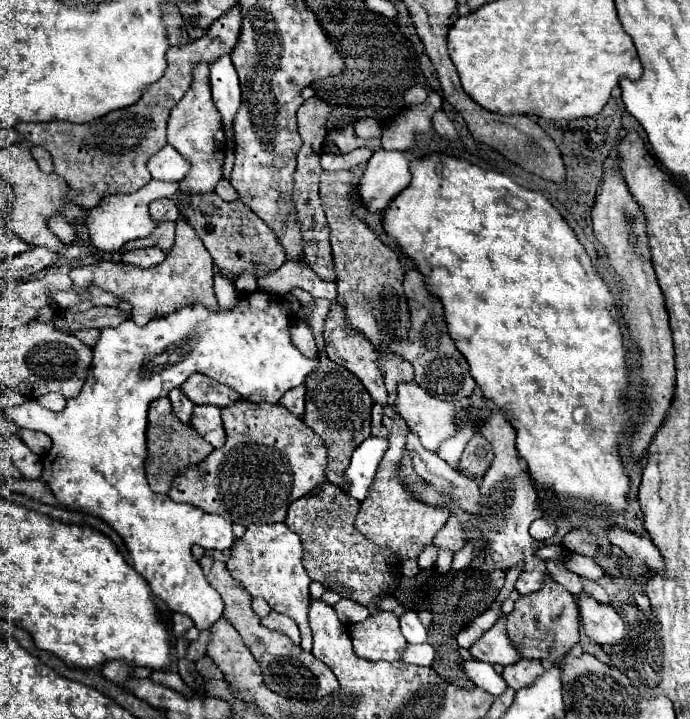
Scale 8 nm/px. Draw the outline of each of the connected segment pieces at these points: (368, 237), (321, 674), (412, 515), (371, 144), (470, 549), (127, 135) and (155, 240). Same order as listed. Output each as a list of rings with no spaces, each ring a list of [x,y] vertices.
[[[330,171],[320,177],[320,199],[330,227],[330,243],[336,265],[336,287],[344,311],[356,329],[360,329],[372,345],[384,351],[392,341],[406,339],[410,329],[410,309],[404,297],[404,267],[396,251],[386,247],[378,235],[360,221],[350,207],[352,171]]]
[[[204,555],[198,563],[200,563],[208,583],[222,595],[224,617],[236,627],[236,631],[240,633],[240,637],[244,639],[244,643],[248,645],[248,649],[252,651],[252,655],[260,663],[264,683],[270,691],[290,697],[290,699],[316,701],[326,695],[332,695],[334,691],[340,689],[336,675],[332,673],[332,669],[328,665],[318,661],[314,655],[302,651],[302,647],[292,645],[292,641],[286,635],[282,635],[280,631],[272,631],[272,629],[260,625],[260,619],[256,617],[256,613],[252,613],[252,605],[250,605],[252,597],[248,595],[246,589],[242,589],[240,581],[236,581],[232,577],[232,573],[228,573],[228,567],[224,561],[216,561],[216,559]]]
[[[396,411],[394,417],[384,417],[384,427],[388,433],[388,449],[380,459],[372,489],[368,497],[360,503],[360,511],[356,515],[356,529],[372,539],[376,545],[388,547],[398,559],[416,559],[422,549],[432,543],[436,531],[446,523],[450,511],[448,507],[434,507],[418,497],[414,497],[400,481],[400,461],[406,451],[406,437],[408,437],[408,423]]]
[[[344,125],[340,129],[332,129],[330,131],[330,139],[338,145],[340,153],[350,153],[350,151],[360,149],[360,147],[368,147],[372,151],[378,151],[380,145],[382,145],[380,139],[362,139],[362,137],[358,137],[352,125]]]
[[[466,543],[456,555],[454,555],[454,563],[452,563],[452,573],[464,569],[470,565],[470,561],[474,559],[474,545],[472,543]]]
[[[232,7],[226,15],[222,15],[210,25],[206,37],[196,39],[188,45],[170,47],[166,53],[168,69],[162,75],[162,79],[152,83],[142,93],[140,101],[130,107],[112,111],[106,117],[82,125],[68,121],[20,123],[16,131],[26,141],[44,147],[52,155],[54,171],[60,177],[64,177],[64,181],[72,189],[68,197],[72,203],[84,207],[96,207],[108,195],[138,191],[152,179],[146,169],[146,161],[166,143],[166,121],[170,117],[170,111],[188,91],[192,83],[194,65],[200,61],[212,63],[218,57],[230,55],[232,49],[236,47],[236,41],[240,39],[240,29],[242,29],[242,13],[238,7]]]
[[[162,221],[150,237],[126,243],[120,249],[120,253],[125,253],[126,251],[134,249],[143,249],[144,247],[151,247],[154,245],[160,247],[160,249],[164,249],[164,251],[170,251],[172,243],[174,243],[174,223],[170,223],[170,221]]]

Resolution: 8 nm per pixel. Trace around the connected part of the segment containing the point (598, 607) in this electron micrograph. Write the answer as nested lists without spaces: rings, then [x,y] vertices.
[[[586,593],[580,595],[578,603],[580,603],[578,607],[580,607],[584,631],[592,641],[602,645],[604,643],[618,645],[624,641],[628,629],[612,605],[602,605]]]

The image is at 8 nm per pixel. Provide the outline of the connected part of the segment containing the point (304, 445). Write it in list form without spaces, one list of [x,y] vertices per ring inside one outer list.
[[[236,401],[222,409],[222,421],[226,429],[226,443],[214,449],[198,467],[186,469],[184,475],[174,479],[168,497],[174,501],[184,501],[200,507],[206,513],[216,513],[230,523],[240,523],[244,527],[254,523],[282,523],[292,501],[310,493],[322,481],[326,481],[326,451],[320,437],[304,425],[304,421],[284,409],[280,403],[250,403]]]

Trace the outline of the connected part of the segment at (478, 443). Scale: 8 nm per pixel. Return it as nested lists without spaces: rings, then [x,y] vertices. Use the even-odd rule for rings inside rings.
[[[476,433],[468,441],[468,445],[466,445],[464,453],[462,453],[460,467],[474,473],[476,477],[482,477],[488,471],[488,467],[492,463],[492,457],[494,457],[492,445],[482,437],[482,433]]]

